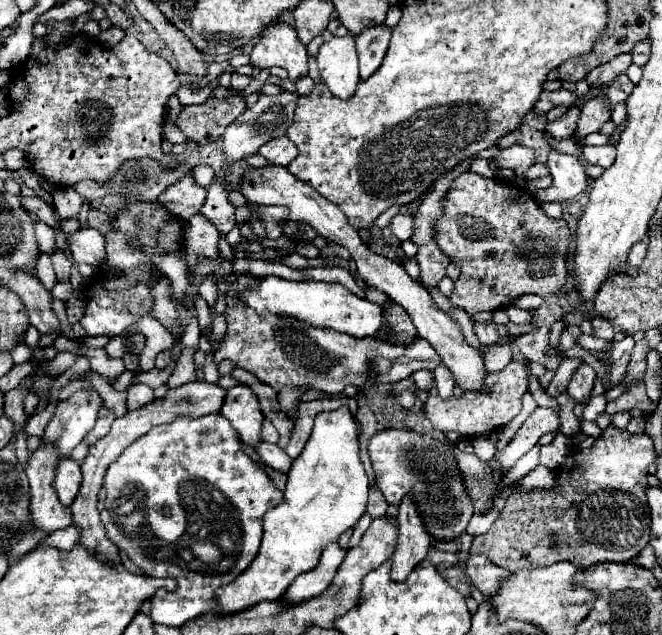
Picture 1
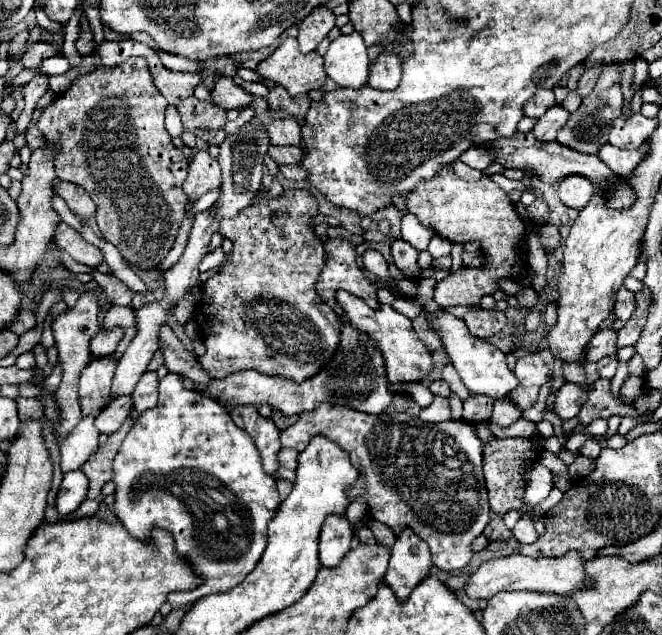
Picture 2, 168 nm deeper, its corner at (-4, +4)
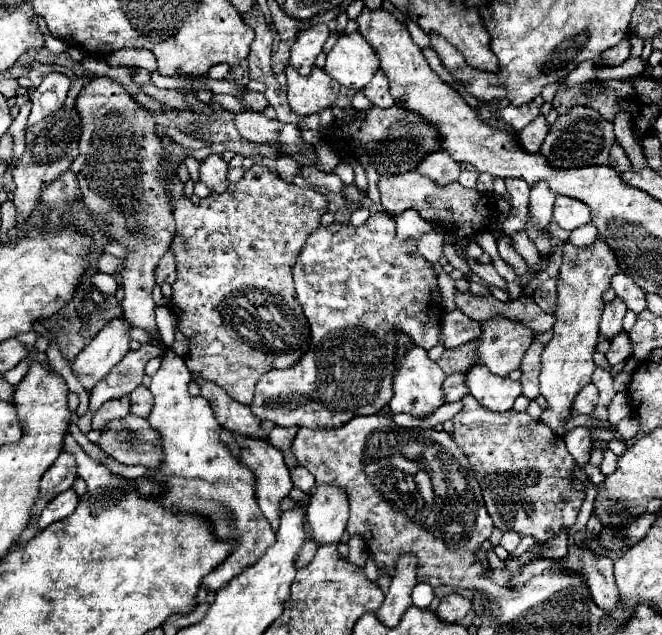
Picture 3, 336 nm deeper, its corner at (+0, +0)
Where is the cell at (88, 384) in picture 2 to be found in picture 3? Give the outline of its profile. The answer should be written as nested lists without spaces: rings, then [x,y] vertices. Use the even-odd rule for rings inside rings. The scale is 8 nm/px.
[[[112,320],[102,328],[94,340],[76,356],[72,362],[72,372],[86,390],[92,390],[98,380],[102,380],[130,350],[128,324],[124,320]]]

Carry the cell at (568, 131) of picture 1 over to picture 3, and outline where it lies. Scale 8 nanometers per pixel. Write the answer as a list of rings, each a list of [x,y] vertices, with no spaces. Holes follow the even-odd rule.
[[[540,114],[532,124],[528,124],[524,130],[518,132],[518,140],[520,140],[524,150],[538,152],[540,144],[544,142],[544,136],[548,134],[548,130],[550,130],[550,124],[548,124],[546,116]]]

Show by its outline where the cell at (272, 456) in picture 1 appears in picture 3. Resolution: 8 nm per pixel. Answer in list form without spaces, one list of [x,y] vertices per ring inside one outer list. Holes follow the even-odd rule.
[[[294,466],[294,468],[290,468],[290,476],[292,476],[294,486],[298,486],[302,492],[312,492],[312,488],[316,486],[316,484],[314,484],[314,476],[312,476],[304,466]]]

